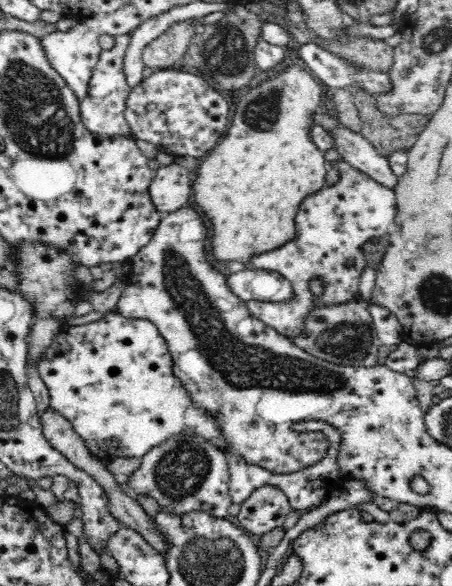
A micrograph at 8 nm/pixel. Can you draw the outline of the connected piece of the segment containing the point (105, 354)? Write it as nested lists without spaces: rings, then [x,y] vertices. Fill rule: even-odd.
[[[114,309],[90,324],[65,325],[42,355],[38,371],[49,390],[49,408],[64,415],[64,418],[72,423],[74,430],[91,450],[91,454],[100,462],[107,463],[118,456],[120,458],[142,458],[154,446],[162,444],[164,440],[168,440],[176,434],[199,434],[208,442],[215,444],[215,447],[227,456],[229,495],[234,504],[242,505],[249,498],[249,494],[254,492],[254,489],[269,484],[281,488],[289,499],[291,511],[298,511],[302,515],[320,507],[323,504],[322,500],[326,500],[330,494],[329,482],[333,478],[340,477],[340,469],[336,467],[336,458],[340,454],[342,435],[340,435],[340,431],[336,430],[336,427],[320,420],[300,421],[291,427],[292,430],[298,432],[320,431],[330,437],[330,449],[326,452],[326,456],[304,471],[276,474],[262,466],[246,463],[246,460],[240,459],[240,454],[232,451],[232,447],[222,437],[220,423],[216,423],[216,419],[212,419],[212,415],[208,415],[204,409],[196,407],[192,403],[192,399],[188,397],[188,389],[176,380],[168,343],[160,334],[158,327],[149,320],[126,318]]]

